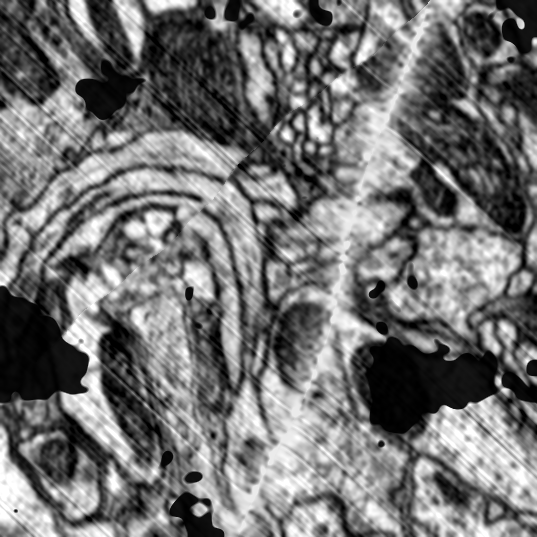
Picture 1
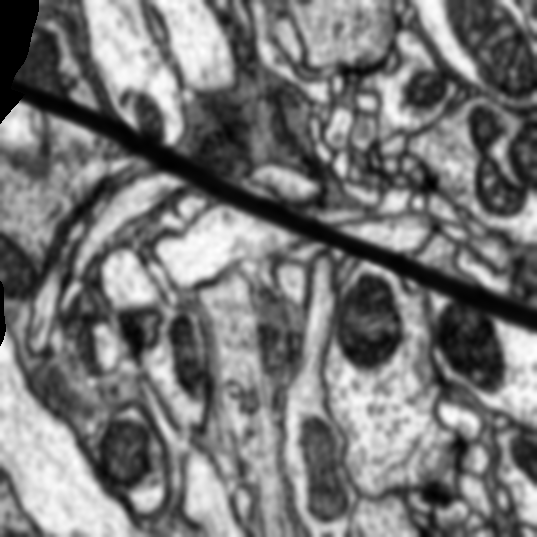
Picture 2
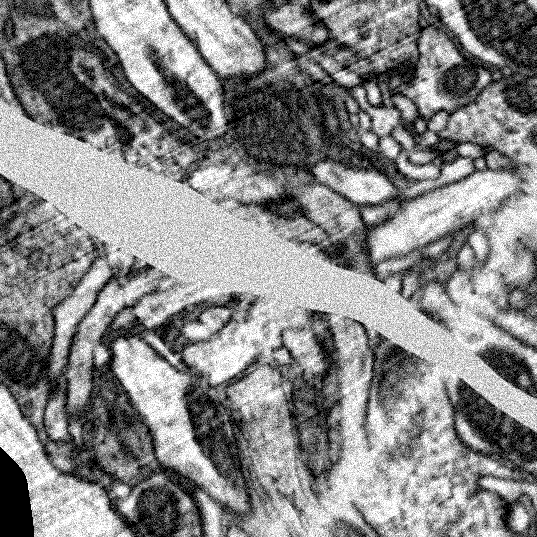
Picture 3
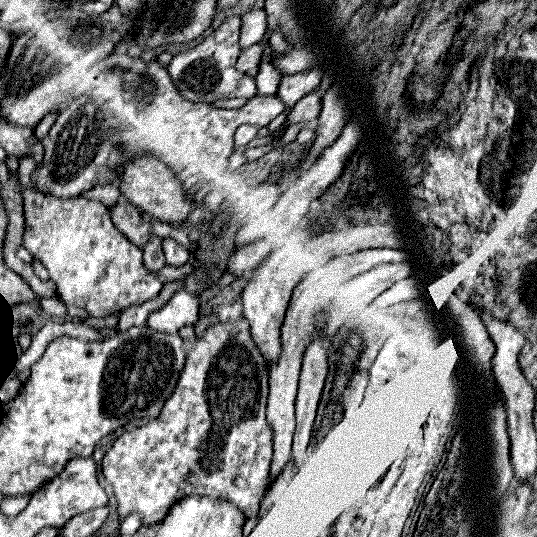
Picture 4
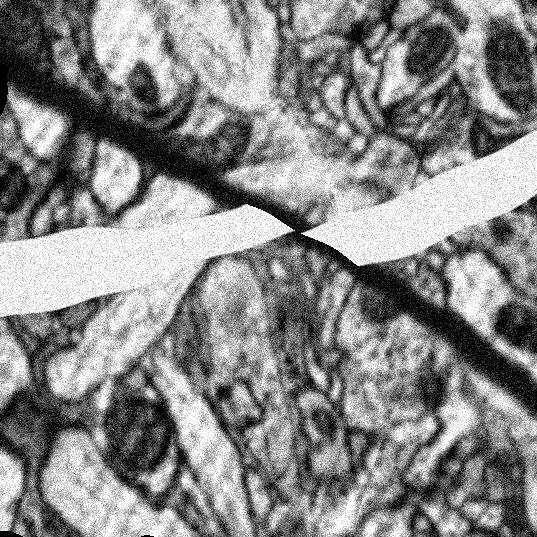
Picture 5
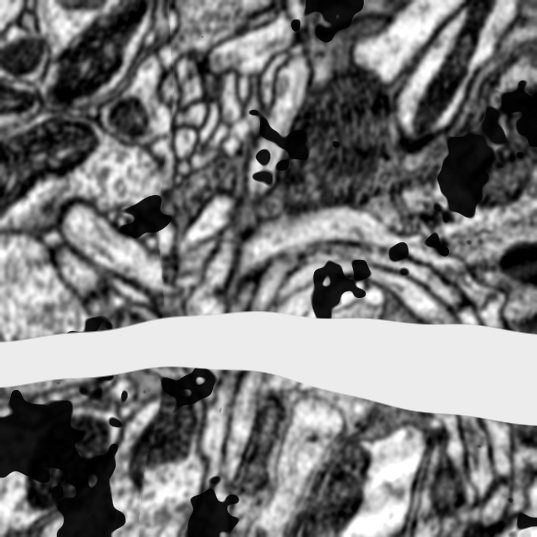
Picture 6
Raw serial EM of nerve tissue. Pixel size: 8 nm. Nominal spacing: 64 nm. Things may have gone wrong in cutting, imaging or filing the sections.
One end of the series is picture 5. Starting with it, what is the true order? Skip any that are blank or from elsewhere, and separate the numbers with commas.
5, 2, 3, 1, 6, 4

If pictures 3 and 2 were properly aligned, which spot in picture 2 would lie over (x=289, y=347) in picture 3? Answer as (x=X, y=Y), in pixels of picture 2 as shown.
(x=264, y=260)

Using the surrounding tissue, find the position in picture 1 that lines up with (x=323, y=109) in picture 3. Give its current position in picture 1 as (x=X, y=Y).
(x=254, y=66)

